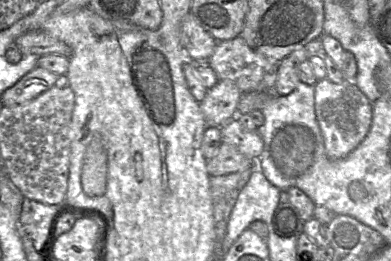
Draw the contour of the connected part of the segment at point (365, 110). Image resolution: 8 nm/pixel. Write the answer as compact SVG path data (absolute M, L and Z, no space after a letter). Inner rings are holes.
M323 79L315 85L315 114L324 141L326 155L341 159L351 153L367 135L373 116L373 103L356 85L355 80L336 84Z

